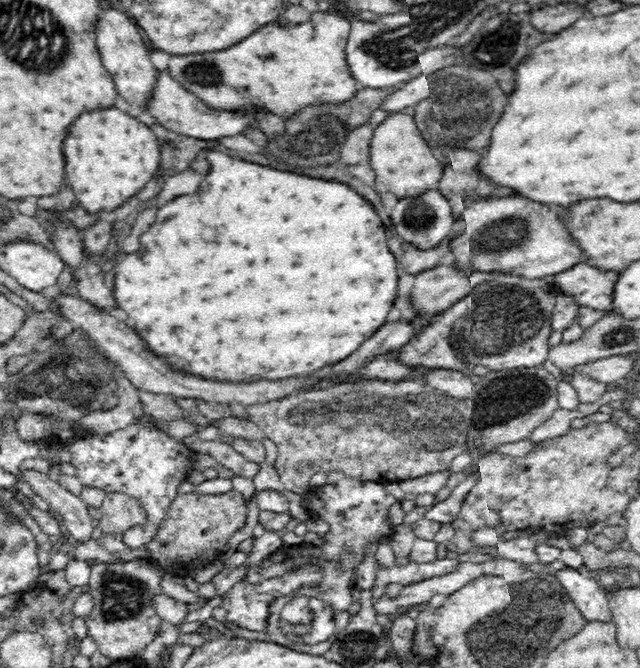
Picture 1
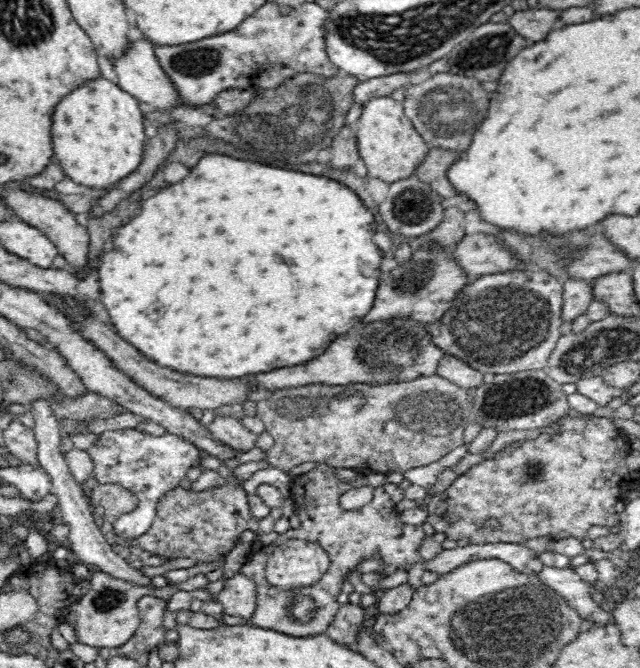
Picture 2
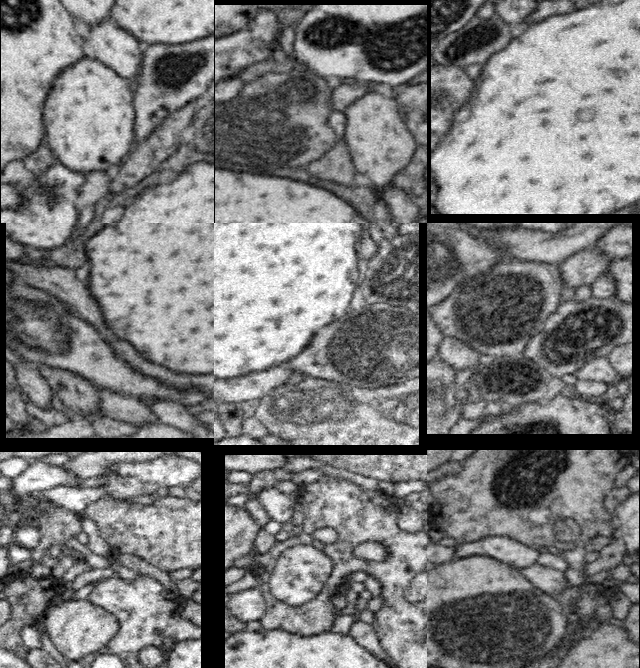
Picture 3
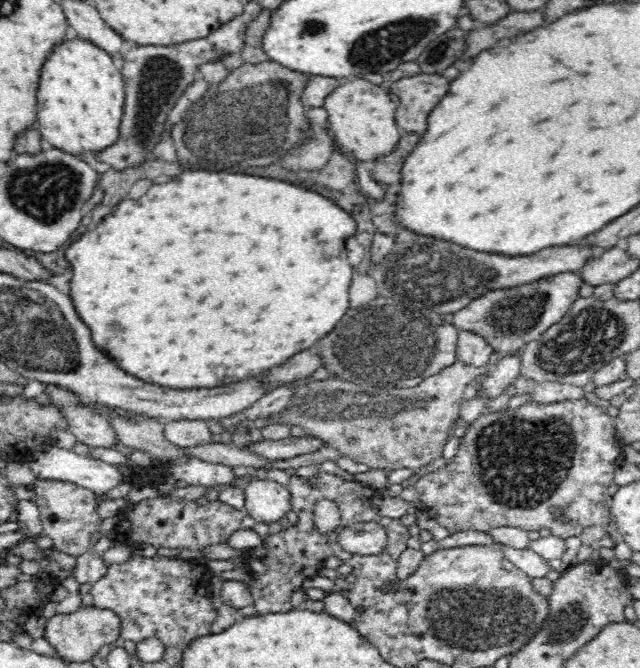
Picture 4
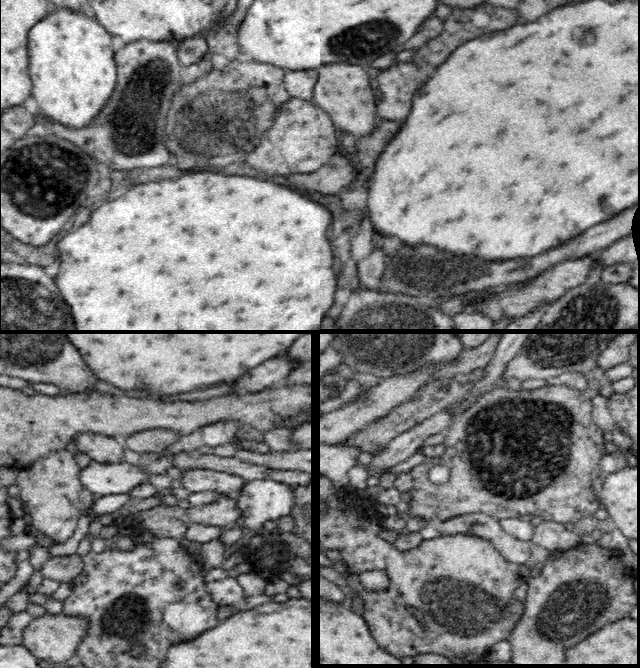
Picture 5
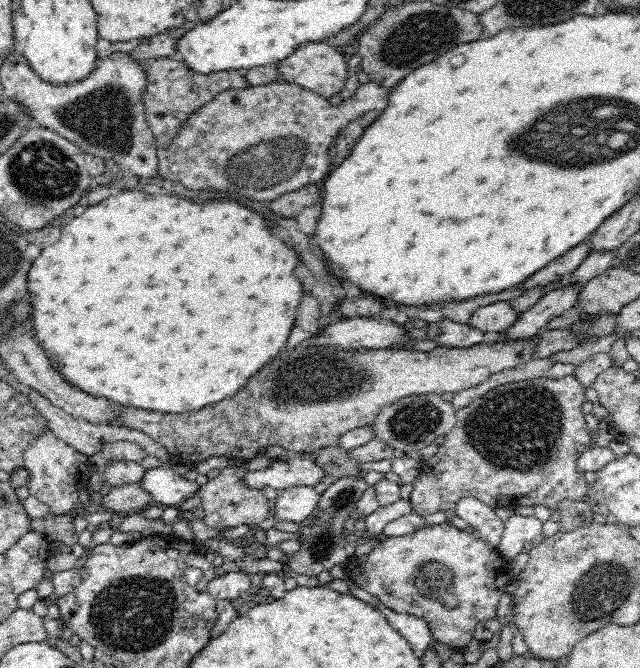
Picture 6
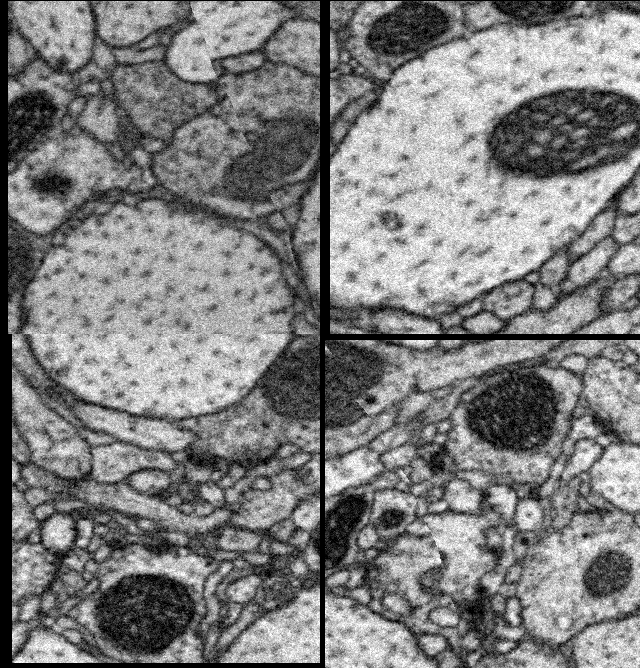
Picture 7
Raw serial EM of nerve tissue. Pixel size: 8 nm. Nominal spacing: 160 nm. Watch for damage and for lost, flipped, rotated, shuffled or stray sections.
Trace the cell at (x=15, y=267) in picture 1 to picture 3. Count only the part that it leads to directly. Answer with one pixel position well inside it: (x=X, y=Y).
(x=46, y=223)

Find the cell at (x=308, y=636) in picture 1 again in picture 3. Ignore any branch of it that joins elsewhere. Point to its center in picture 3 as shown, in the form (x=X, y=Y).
(x=473, y=616)

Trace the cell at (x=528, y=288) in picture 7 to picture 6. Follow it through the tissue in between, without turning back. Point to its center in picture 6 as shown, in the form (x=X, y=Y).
(x=499, y=316)

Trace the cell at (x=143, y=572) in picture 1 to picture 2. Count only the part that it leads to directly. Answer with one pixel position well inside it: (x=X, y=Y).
(x=108, y=617)

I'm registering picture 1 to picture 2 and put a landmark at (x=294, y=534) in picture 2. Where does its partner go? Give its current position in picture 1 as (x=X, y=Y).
(x=296, y=544)

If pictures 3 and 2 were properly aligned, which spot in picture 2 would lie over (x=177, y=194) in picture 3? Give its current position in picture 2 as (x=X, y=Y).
(x=176, y=194)

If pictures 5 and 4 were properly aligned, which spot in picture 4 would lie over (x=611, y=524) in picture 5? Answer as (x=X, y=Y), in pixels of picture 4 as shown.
(x=614, y=529)

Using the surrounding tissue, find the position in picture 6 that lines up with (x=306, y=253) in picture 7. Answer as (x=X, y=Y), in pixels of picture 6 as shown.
(x=303, y=261)

